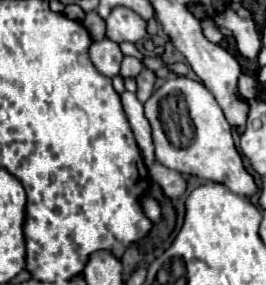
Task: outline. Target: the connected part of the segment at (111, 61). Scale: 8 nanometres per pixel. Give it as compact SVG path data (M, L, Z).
M107 37L101 41L93 41L89 47L89 57L91 57L91 63L97 67L99 73L103 73L107 77L119 75L119 65L123 59L119 43L115 43Z

